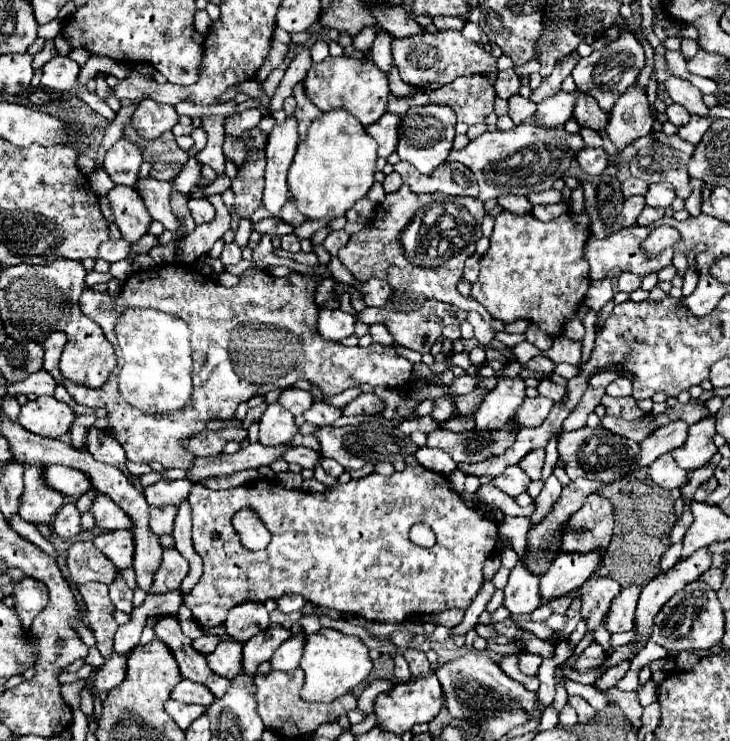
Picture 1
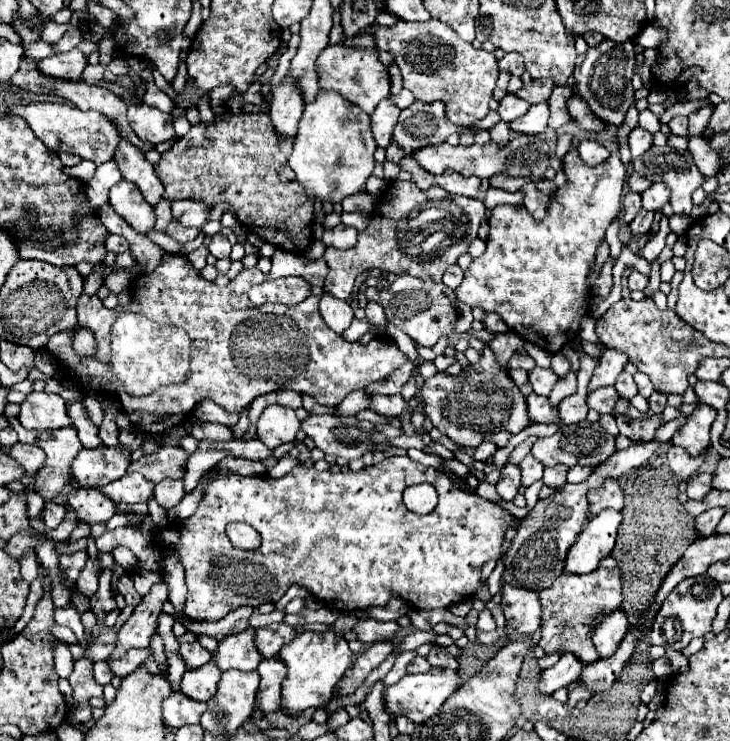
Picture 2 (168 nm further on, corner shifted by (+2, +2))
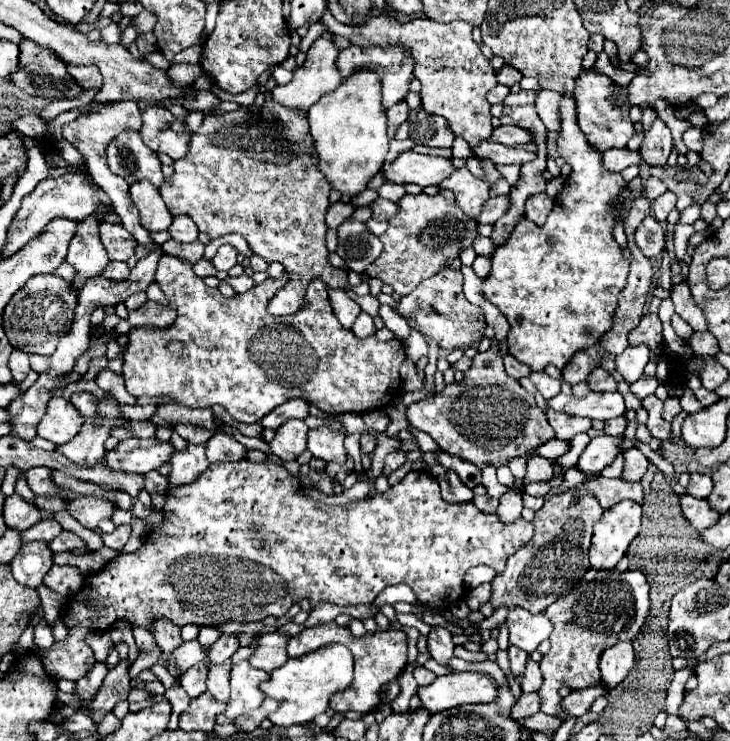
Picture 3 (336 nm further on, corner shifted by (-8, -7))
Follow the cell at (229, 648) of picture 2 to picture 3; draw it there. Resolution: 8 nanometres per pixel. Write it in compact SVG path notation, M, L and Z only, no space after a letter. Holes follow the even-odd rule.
M271 632L271 634L263 634L255 652L249 656L249 662L251 666L257 666L259 670L265 670L267 674L271 674L275 668L283 666L289 656L287 656L287 636L285 634L277 634L277 632Z

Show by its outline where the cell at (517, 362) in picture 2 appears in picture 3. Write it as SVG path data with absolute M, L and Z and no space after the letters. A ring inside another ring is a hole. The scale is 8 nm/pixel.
M505 354L505 370L507 370L507 374L513 376L515 380L525 378L525 376L531 374L531 368L529 368L527 364L523 364L523 362L517 362L511 354Z

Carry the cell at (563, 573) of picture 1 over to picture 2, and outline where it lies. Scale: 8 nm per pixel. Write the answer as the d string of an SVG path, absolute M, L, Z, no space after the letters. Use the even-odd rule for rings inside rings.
M605 509L603 513L591 517L579 535L579 541L571 547L565 561L565 571L569 573L591 573L599 567L599 561L611 555L615 545L617 527L623 521L623 513L615 509Z

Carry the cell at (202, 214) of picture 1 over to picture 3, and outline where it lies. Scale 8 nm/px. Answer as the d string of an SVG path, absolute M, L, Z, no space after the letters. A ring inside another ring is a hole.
M183 214L179 218L173 218L169 234L177 242L195 242L199 236L199 230L197 230L195 222L191 222L191 218L187 218L187 214Z

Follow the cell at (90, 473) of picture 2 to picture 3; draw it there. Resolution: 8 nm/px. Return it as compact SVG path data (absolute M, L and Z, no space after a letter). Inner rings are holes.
M127 438L121 440L111 452L107 452L103 462L107 462L111 470L147 474L151 470L157 470L161 464L169 462L171 454L171 442L159 442L157 438Z

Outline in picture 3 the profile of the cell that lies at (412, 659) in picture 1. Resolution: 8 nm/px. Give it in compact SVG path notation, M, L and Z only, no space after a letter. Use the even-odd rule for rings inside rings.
M419 666L419 668L413 672L413 676L415 676L415 680L417 680L419 686L427 686L427 684L431 684L431 682L437 678L431 670L427 670L427 668L423 668L423 666Z

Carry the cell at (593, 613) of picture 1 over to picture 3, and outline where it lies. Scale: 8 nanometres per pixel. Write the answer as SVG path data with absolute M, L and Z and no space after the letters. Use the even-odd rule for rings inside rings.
M589 568L585 572L585 576L573 586L573 590L567 596L563 596L557 602L553 602L551 606L547 606L545 616L551 620L553 632L549 636L551 650L543 656L543 662L541 662L541 672L545 676L545 682L538 691L541 697L541 711L547 715L564 718L566 713L560 706L562 697L558 693L559 686L569 684L573 690L577 690L577 688L599 684L601 652L619 640L633 640L639 634L639 630L647 618L647 612L649 612L649 584L647 584L645 576L637 570L627 570L627 572L619 574L617 570L591 570Z

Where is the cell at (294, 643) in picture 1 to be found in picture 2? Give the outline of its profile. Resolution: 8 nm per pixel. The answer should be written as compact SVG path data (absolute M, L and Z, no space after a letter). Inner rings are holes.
M263 659L261 665L257 667L257 671L261 673L261 685L257 691L257 707L263 713L271 713L271 711L279 711L279 699L281 699L281 683L287 675L285 665L281 665L281 661L275 659Z

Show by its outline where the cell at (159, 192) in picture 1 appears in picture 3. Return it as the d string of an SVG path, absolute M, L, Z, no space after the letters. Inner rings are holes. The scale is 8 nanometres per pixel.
M133 130L121 132L109 144L107 162L109 168L129 184L149 180L155 188L159 188L165 180L157 154L149 146L145 146L139 132Z

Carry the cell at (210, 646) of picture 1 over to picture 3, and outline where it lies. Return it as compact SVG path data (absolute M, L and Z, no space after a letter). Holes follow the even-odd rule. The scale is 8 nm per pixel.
M193 666L181 676L181 686L187 690L191 698L201 696L207 690L205 682L207 682L207 666Z

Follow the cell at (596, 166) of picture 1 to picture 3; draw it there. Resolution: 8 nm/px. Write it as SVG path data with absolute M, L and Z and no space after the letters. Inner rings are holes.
M615 148L615 150L603 152L603 168L611 172L621 172L623 168L639 162L641 162L639 152L633 152L629 148Z

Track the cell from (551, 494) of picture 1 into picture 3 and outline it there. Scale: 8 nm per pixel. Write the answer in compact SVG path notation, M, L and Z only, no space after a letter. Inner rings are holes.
M599 436L589 442L585 452L581 454L577 462L577 470L581 474L591 474L591 472L601 472L605 466L613 462L613 458L621 452L617 436Z

